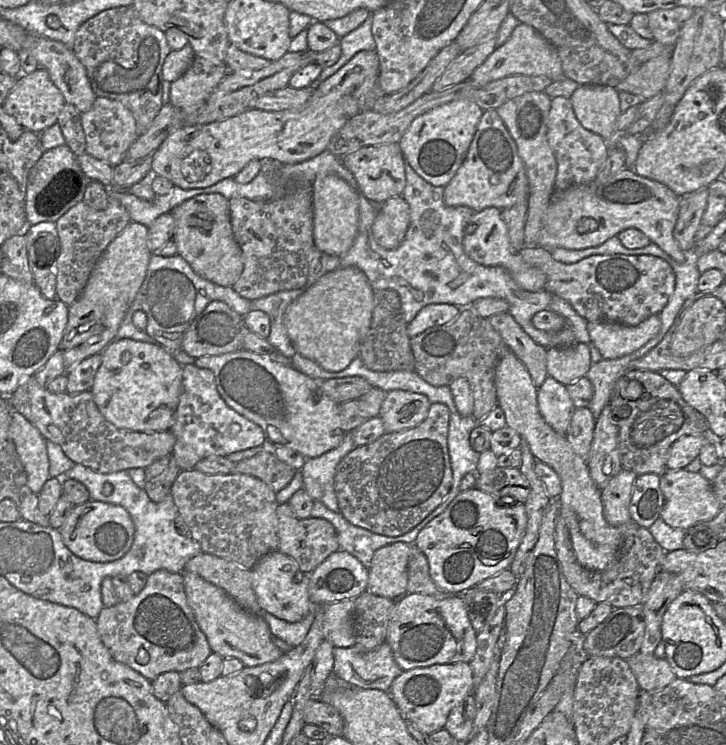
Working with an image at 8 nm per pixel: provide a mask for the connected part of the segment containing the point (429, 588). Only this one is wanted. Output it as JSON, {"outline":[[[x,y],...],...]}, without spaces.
{"outline":[[[411,545],[411,552],[408,561],[408,593],[420,593],[424,595],[430,595],[438,599],[447,598],[451,595],[459,594],[449,594],[448,592],[440,589],[430,576],[429,564],[426,556],[421,552],[415,545]]]}

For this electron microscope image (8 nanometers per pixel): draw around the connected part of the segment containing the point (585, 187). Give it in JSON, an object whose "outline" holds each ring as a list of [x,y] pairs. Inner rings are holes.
{"outline":[[[628,168],[605,182],[593,181],[566,190],[554,190],[542,219],[537,245],[550,251],[555,248],[581,250],[598,247],[622,231],[635,228],[674,261],[683,263],[686,253],[680,249],[673,235],[681,197],[665,185],[638,176]]]}

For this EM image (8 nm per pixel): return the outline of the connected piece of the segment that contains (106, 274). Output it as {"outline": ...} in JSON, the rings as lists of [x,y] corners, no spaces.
{"outline":[[[131,221],[106,247],[75,302],[69,306],[68,322],[60,344],[66,369],[89,356],[101,353],[114,341],[147,272],[152,253],[147,246],[148,227]]]}

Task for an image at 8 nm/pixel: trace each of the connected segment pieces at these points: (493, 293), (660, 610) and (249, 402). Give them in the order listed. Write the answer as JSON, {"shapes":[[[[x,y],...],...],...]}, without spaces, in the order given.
{"shapes":[[[[327,149],[316,157],[298,164],[285,164],[282,171],[283,176],[291,176],[290,180],[309,182],[312,188],[317,176],[334,174],[345,180],[359,196],[358,234],[344,256],[329,255],[314,246],[309,253],[308,278],[303,287],[280,291],[251,301],[252,310],[263,311],[269,316],[270,334],[266,340],[286,357],[292,359],[296,353],[285,326],[285,313],[290,304],[326,273],[348,266],[355,266],[364,272],[373,291],[395,290],[400,296],[403,316],[408,324],[429,304],[450,304],[466,308],[480,298],[499,298],[508,303],[508,312],[529,336],[530,331],[539,332],[539,329],[534,327],[532,318],[536,313],[549,308],[552,294],[545,290],[526,291],[515,282],[506,269],[484,266],[469,258],[463,248],[463,237],[469,219],[475,211],[467,206],[445,205],[445,187],[429,184],[406,161],[406,186],[402,197],[410,208],[410,223],[404,240],[393,250],[385,249],[376,242],[372,225],[377,206],[364,196],[357,180],[344,166],[340,157]]],[[[659,572],[642,603],[645,616],[645,633],[639,652],[654,654],[662,640],[661,625],[669,605],[683,592],[683,579],[680,575]]],[[[246,349],[202,356],[195,359],[194,365],[213,372],[222,399],[237,413],[259,425],[271,447],[287,447],[309,459],[342,443],[346,432],[341,427],[340,404],[324,394],[319,382],[322,380]]]]}

